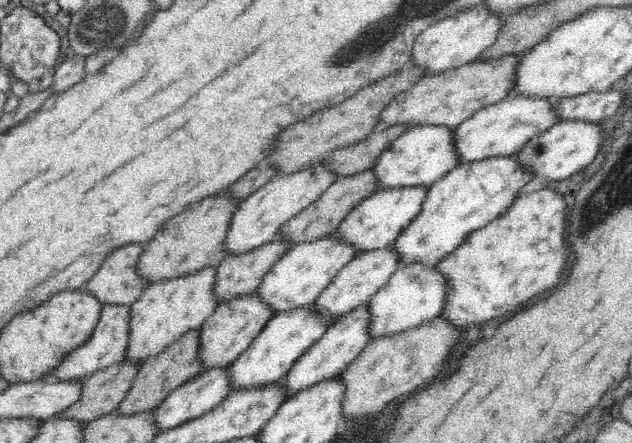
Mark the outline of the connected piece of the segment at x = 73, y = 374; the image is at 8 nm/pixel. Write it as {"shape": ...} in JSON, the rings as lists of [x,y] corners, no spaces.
{"shape":[[[102,305],[100,316],[90,336],[76,348],[68,351],[60,362],[40,380],[55,382],[82,381],[91,374],[120,363],[128,344],[129,305]]]}

